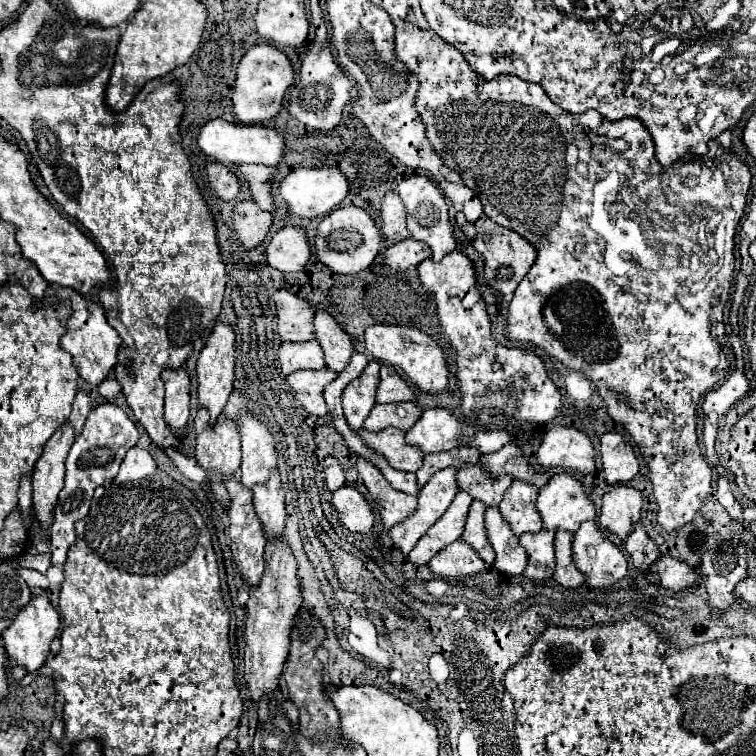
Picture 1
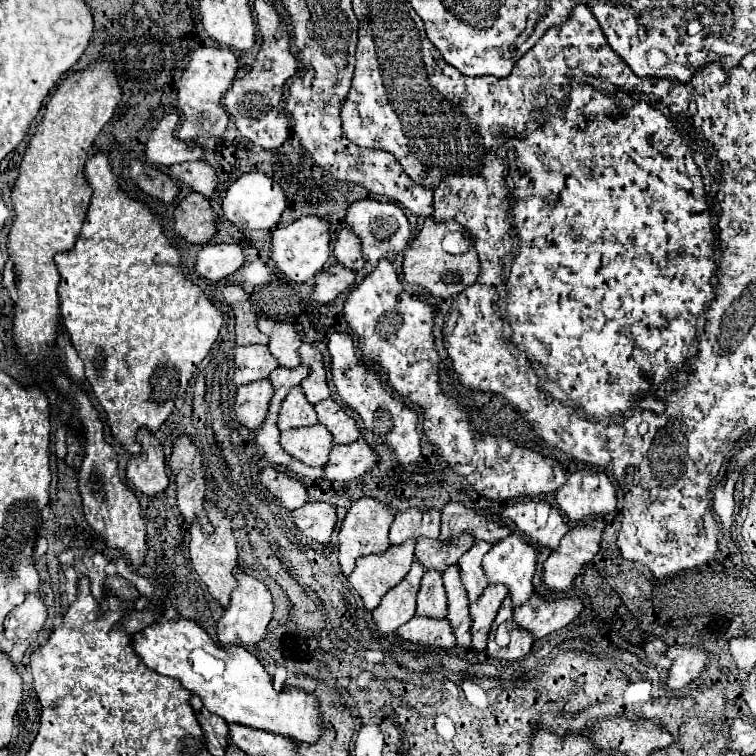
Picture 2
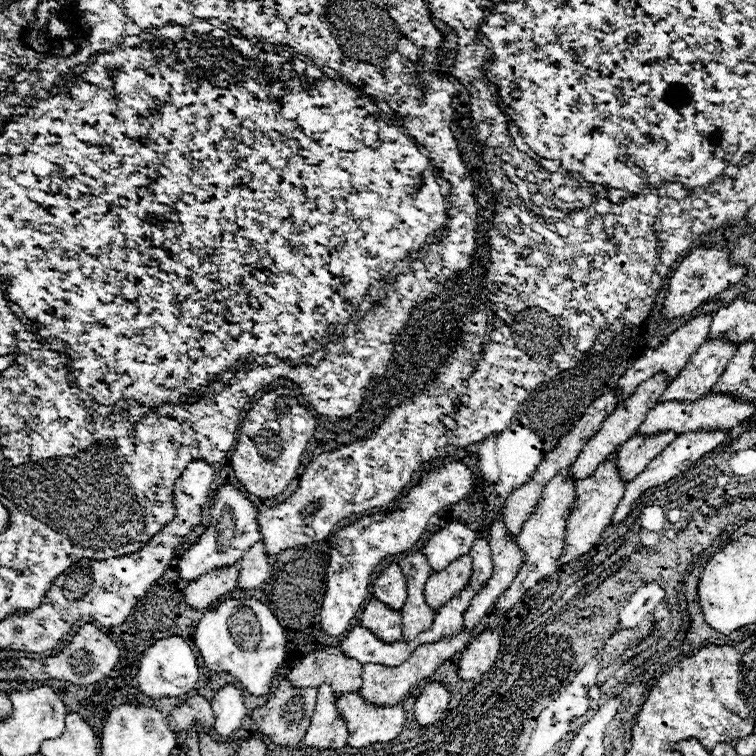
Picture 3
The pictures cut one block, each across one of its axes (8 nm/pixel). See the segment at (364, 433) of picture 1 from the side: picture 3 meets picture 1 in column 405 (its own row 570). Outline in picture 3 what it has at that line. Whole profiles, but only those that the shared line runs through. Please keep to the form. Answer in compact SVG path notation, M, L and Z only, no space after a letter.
M468 554L458 556L442 572L432 572L424 588L426 602L436 610L448 598L452 598L458 590L464 588L470 574L472 574L472 558Z

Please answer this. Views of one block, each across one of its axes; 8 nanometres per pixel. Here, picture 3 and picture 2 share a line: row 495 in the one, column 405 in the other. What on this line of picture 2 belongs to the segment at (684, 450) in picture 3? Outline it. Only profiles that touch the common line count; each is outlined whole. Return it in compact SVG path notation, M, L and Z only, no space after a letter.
M414 616L408 620L404 626L398 628L398 636L402 640L408 640L412 644L436 650L450 650L454 646L454 634L450 630L450 624L446 620L430 620L430 618L420 618Z

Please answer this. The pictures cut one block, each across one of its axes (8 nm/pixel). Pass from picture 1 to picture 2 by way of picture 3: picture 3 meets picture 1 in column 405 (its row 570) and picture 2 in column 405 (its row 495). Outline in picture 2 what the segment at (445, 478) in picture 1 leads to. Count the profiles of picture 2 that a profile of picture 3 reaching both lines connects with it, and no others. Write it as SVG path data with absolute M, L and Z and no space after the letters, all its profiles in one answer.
M406 540L400 546L390 546L386 554L362 556L356 560L356 568L348 576L348 582L358 592L362 602L370 602L370 612L378 606L380 598L410 570L414 546L416 540Z

